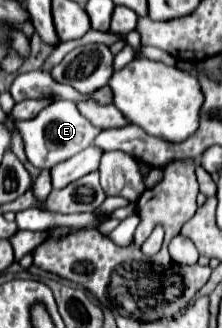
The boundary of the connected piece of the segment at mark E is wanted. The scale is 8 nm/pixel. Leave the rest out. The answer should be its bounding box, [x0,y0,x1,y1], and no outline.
[17,100,101,170]

